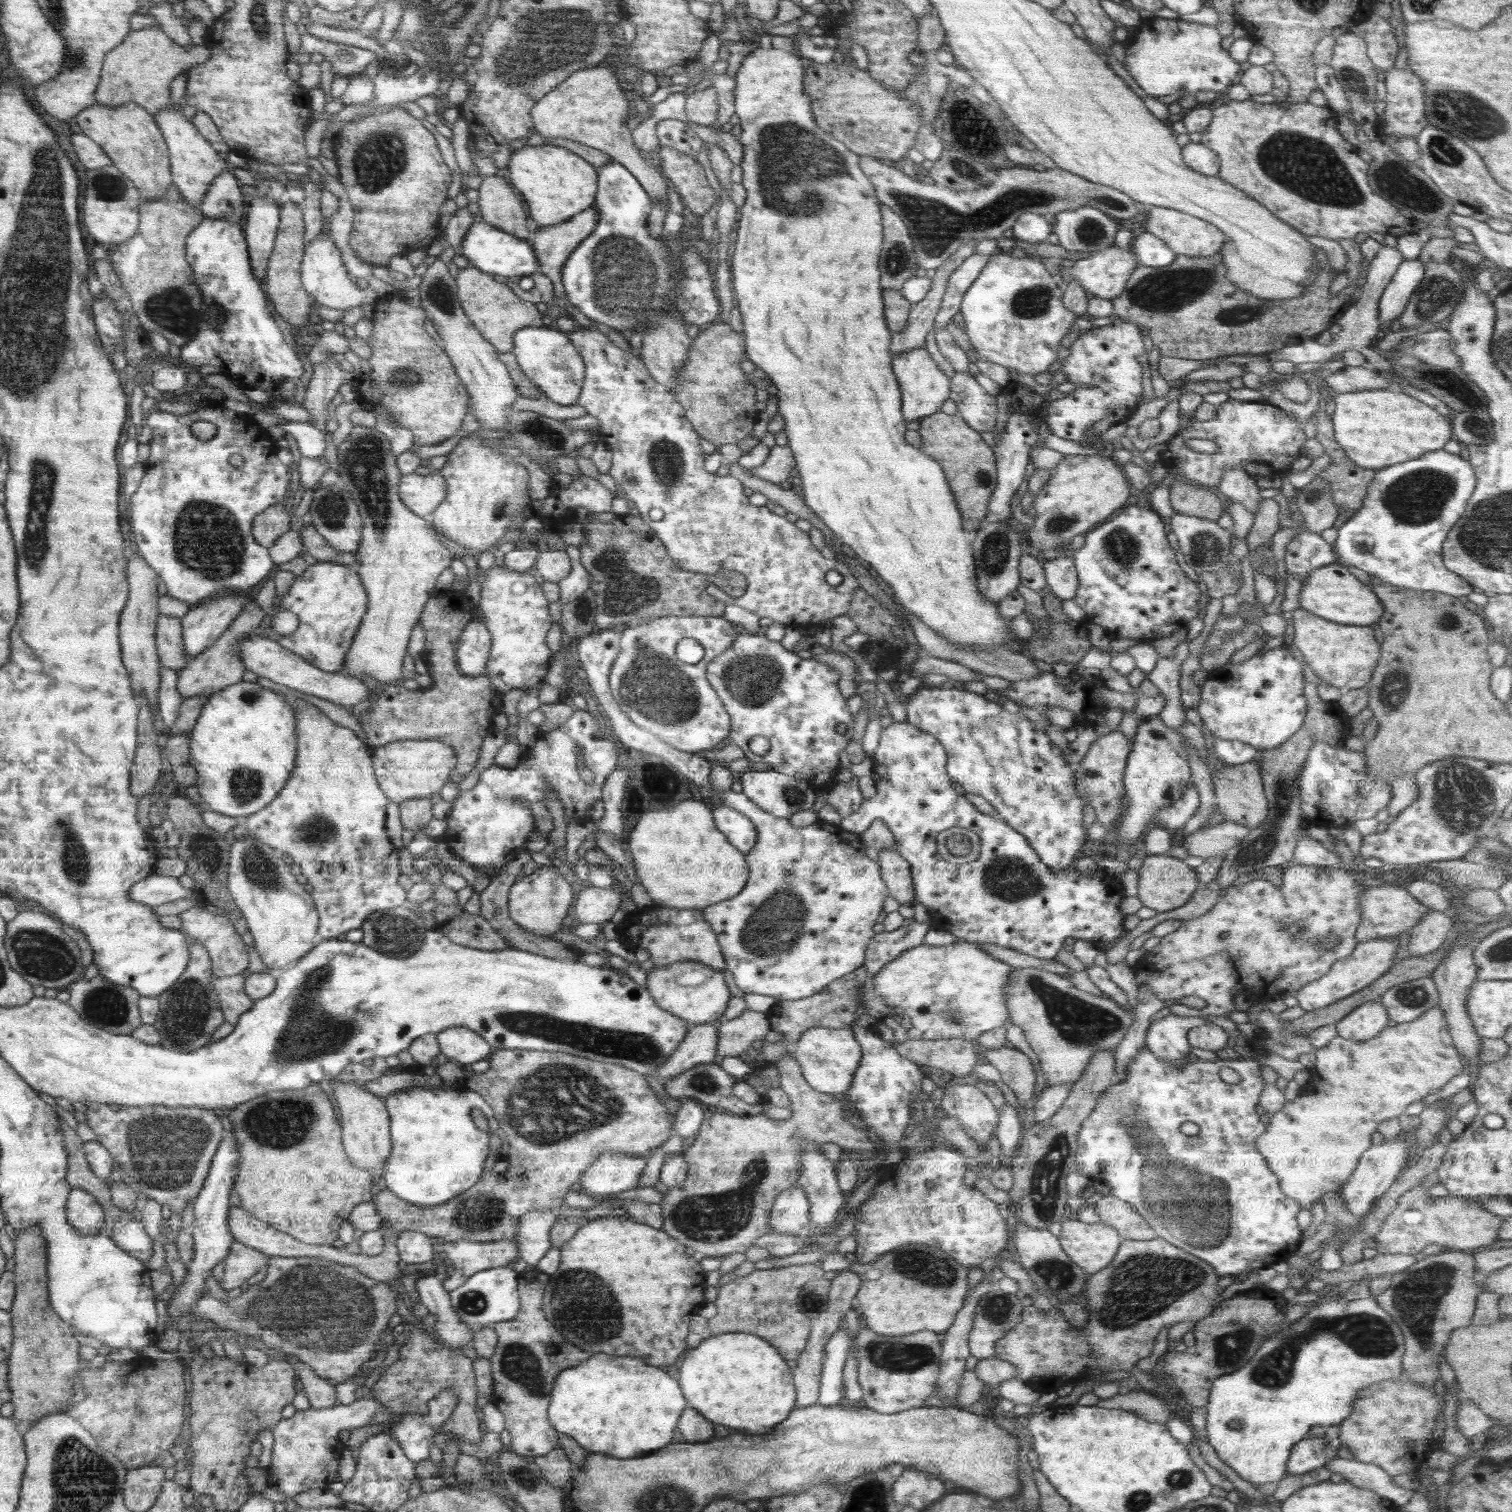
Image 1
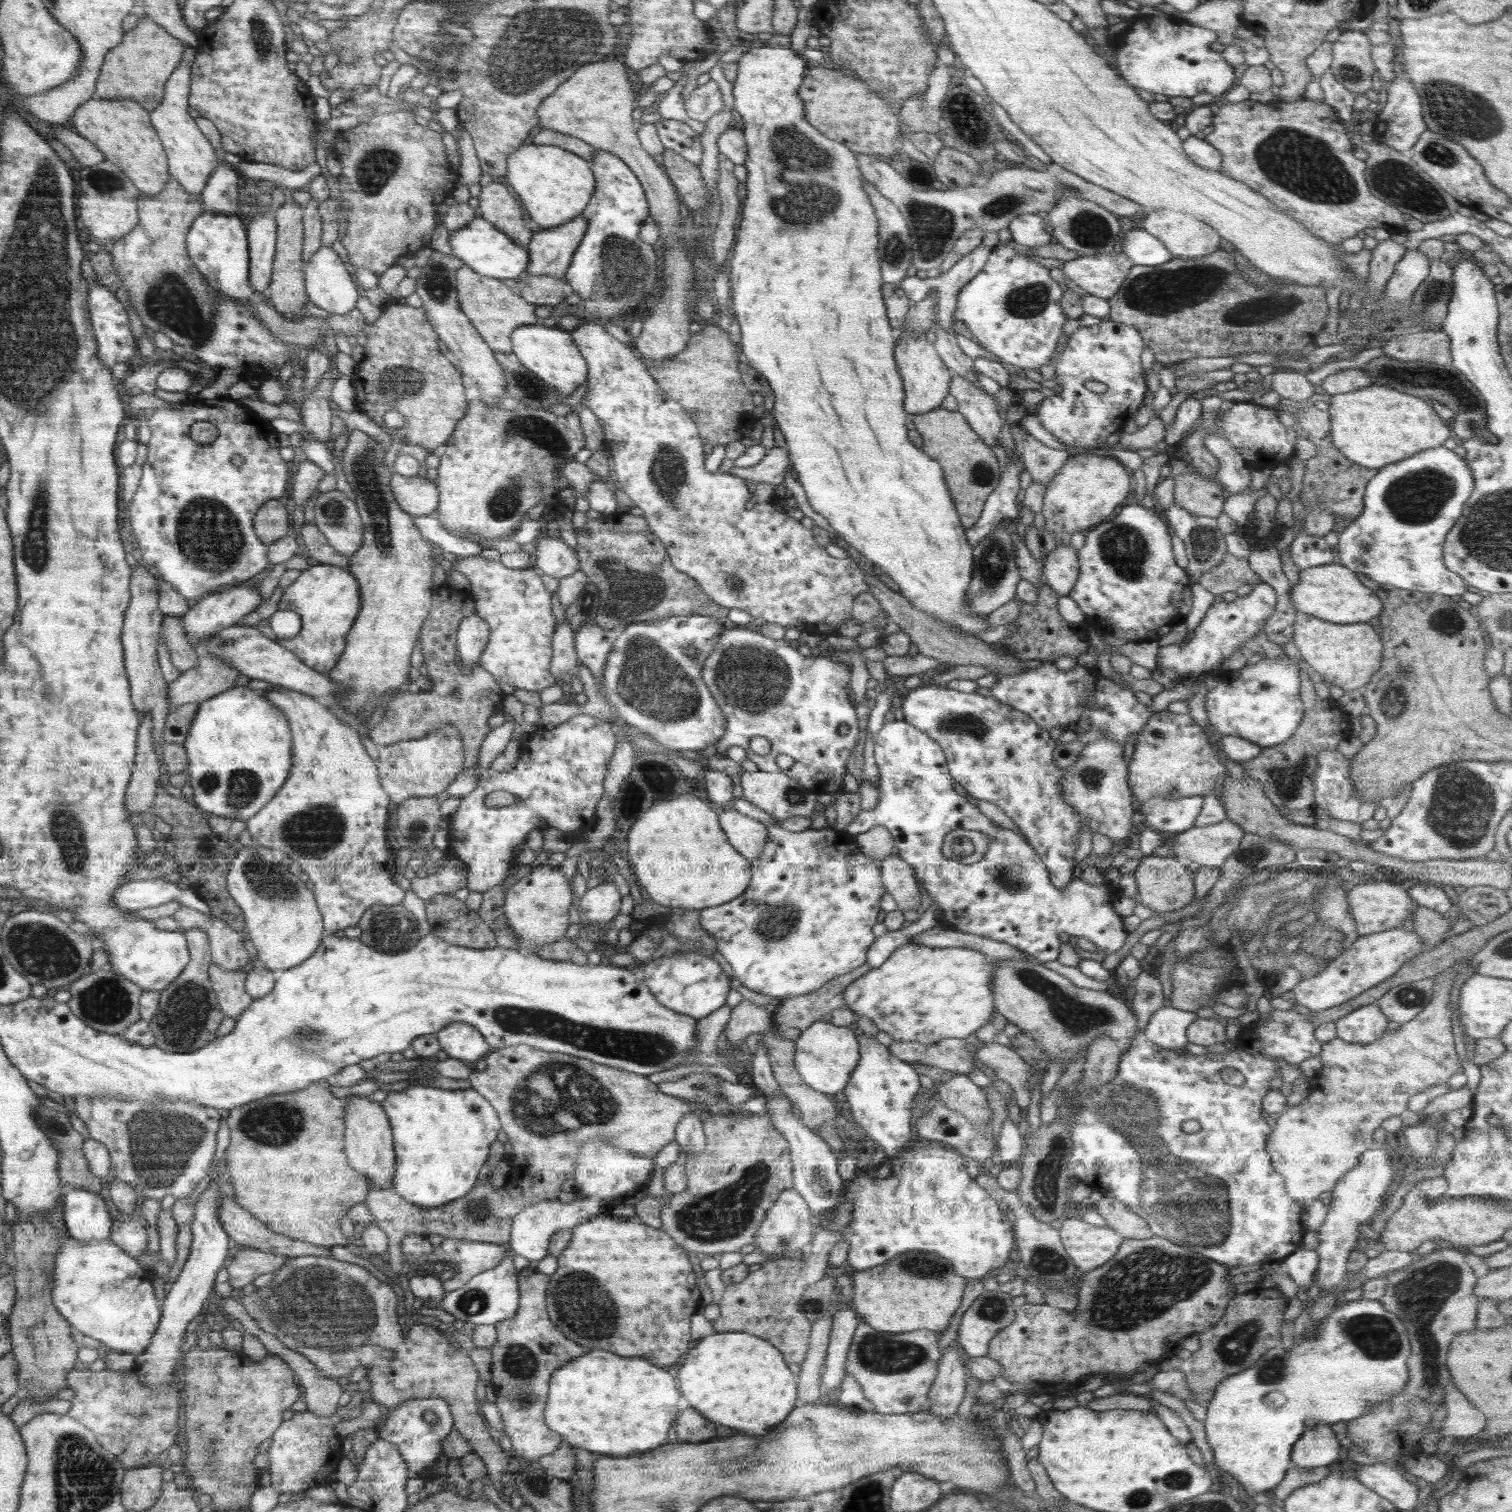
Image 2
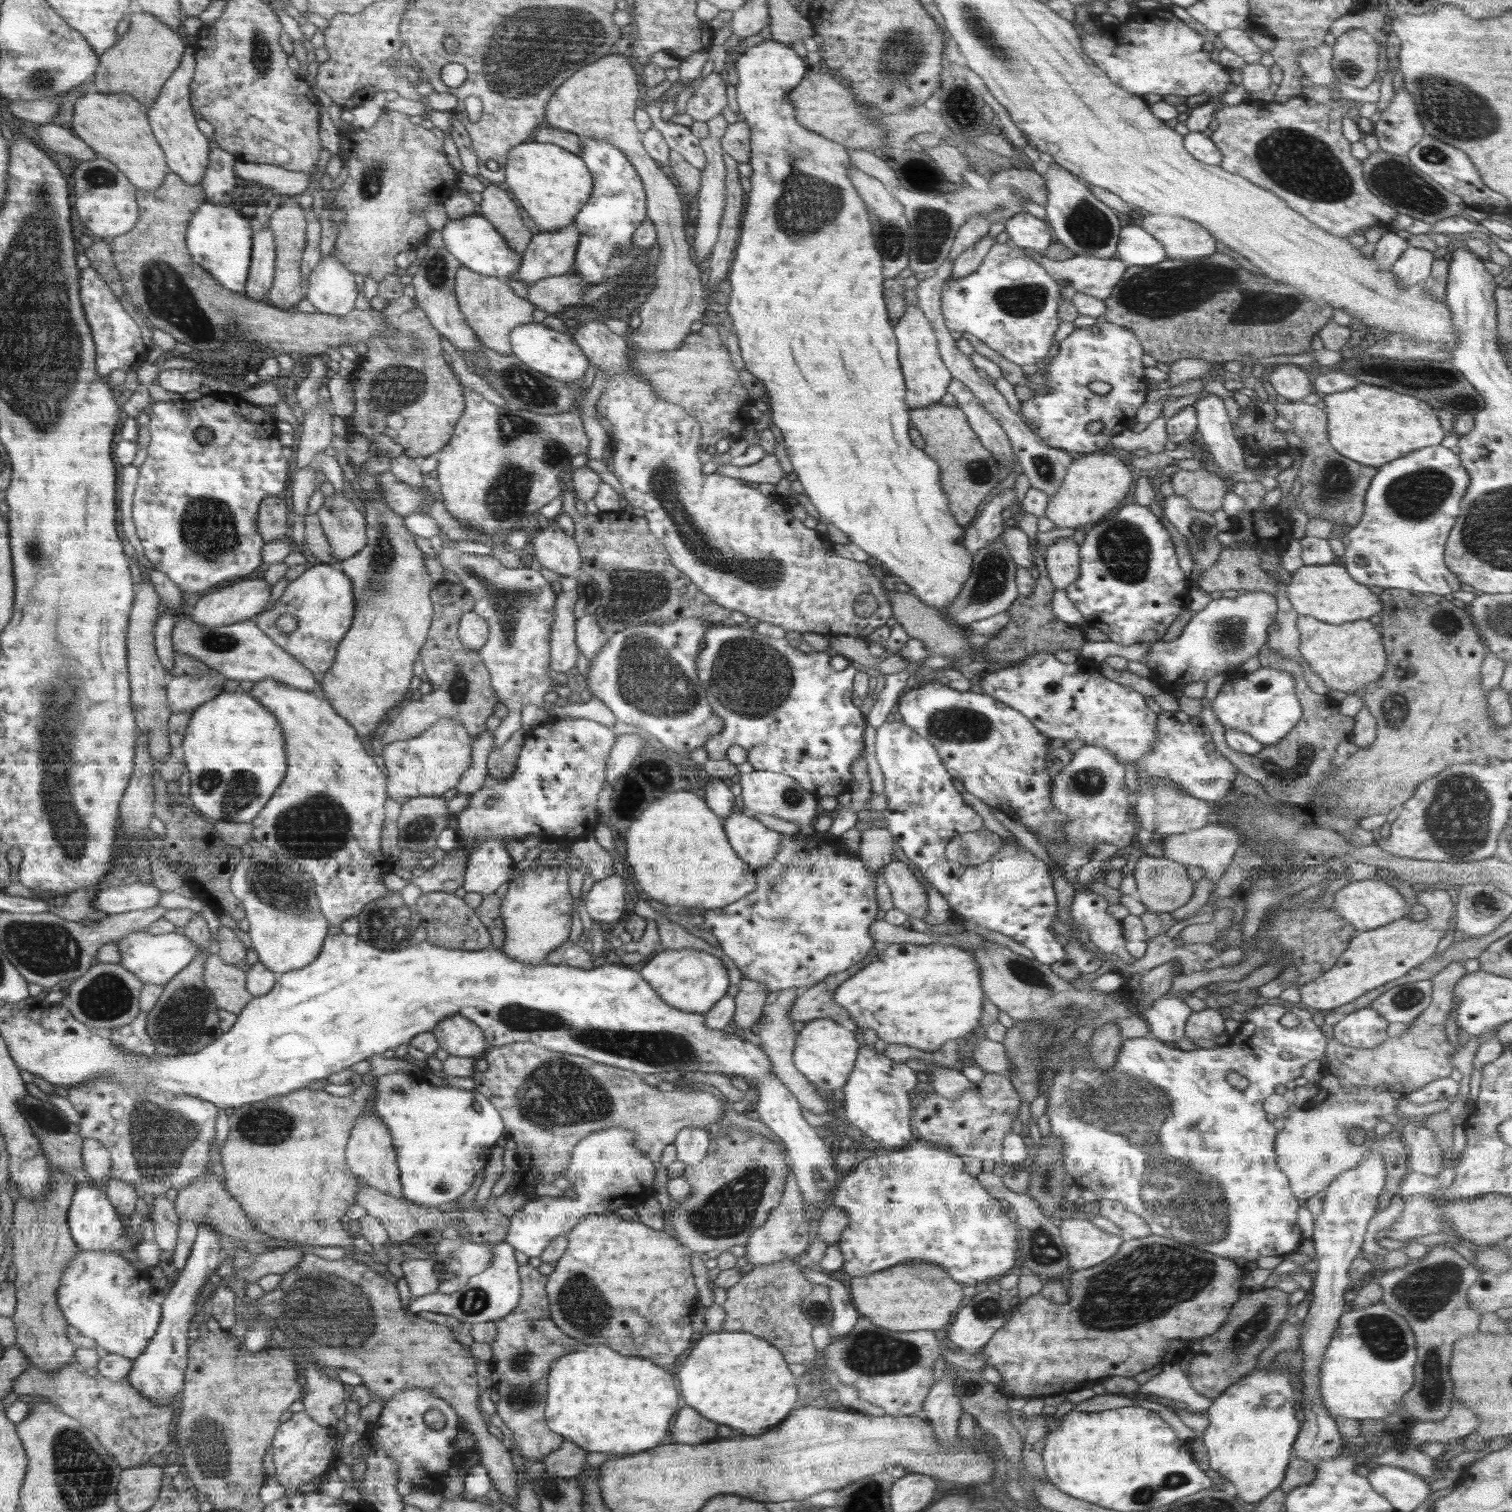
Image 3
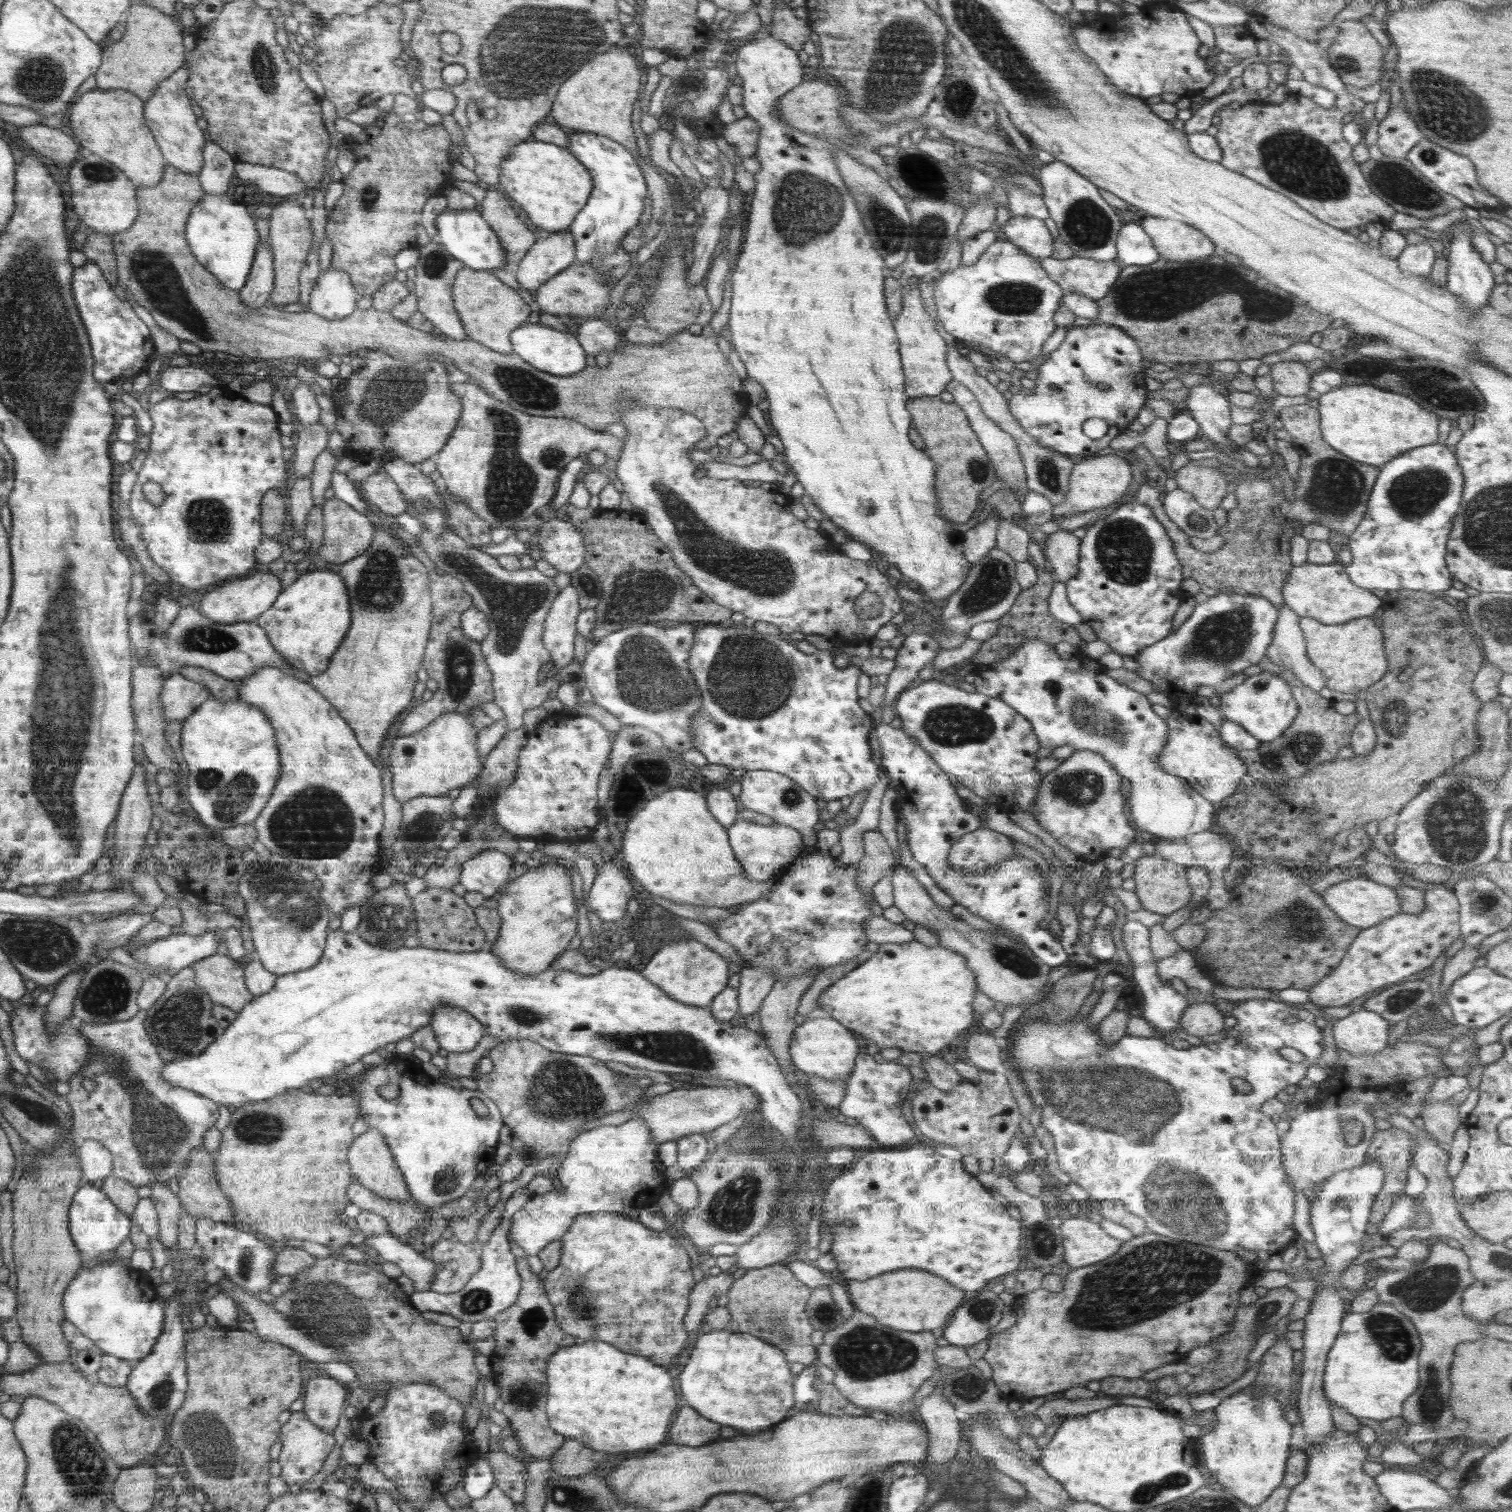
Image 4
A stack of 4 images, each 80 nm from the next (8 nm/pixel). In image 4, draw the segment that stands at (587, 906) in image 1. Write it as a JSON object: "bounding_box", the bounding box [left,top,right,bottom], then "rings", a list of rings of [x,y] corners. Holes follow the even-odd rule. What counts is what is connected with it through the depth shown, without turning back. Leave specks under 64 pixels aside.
{"bounding_box":[585,861,634,921],"rings":[[[611,861],[602,863],[592,886],[585,892],[588,910],[595,912],[603,921],[622,918],[628,900],[634,896],[632,882]]]}

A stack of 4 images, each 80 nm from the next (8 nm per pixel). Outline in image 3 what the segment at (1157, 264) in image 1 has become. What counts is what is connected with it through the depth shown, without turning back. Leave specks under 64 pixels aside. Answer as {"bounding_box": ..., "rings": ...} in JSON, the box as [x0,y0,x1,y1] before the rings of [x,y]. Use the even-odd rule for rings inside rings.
{"bounding_box":[1116,224,1168,268],"rings":[[[1134,224],[1122,228],[1116,258],[1122,260],[1127,268],[1130,266],[1154,266],[1168,259],[1162,244],[1145,232],[1141,226],[1134,226]]]}

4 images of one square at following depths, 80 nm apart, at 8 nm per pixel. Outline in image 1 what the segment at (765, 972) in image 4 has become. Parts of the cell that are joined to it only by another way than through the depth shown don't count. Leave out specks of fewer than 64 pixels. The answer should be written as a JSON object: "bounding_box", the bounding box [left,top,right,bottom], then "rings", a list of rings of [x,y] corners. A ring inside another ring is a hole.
{"bounding_box":[715,1008,771,1064],"rings":[[[748,1008],[744,1009],[740,1016],[729,1021],[724,1021],[724,1023],[719,1026],[715,1062],[720,1064],[726,1056],[742,1057],[751,1053],[749,1046],[752,1042],[758,1039],[763,1040],[770,1030],[771,1024],[766,1013],[753,1011]]]}

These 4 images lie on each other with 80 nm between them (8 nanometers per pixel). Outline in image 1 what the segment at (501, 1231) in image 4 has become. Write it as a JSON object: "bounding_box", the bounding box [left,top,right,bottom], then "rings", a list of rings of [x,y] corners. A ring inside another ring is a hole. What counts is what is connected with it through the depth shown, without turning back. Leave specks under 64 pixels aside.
{"bounding_box":[449,1265,520,1326],"rings":[[[510,1265],[490,1268],[474,1273],[462,1286],[449,1292],[450,1302],[456,1317],[464,1323],[494,1326],[500,1322],[512,1321],[520,1308],[519,1292],[517,1289],[518,1272]]]}

